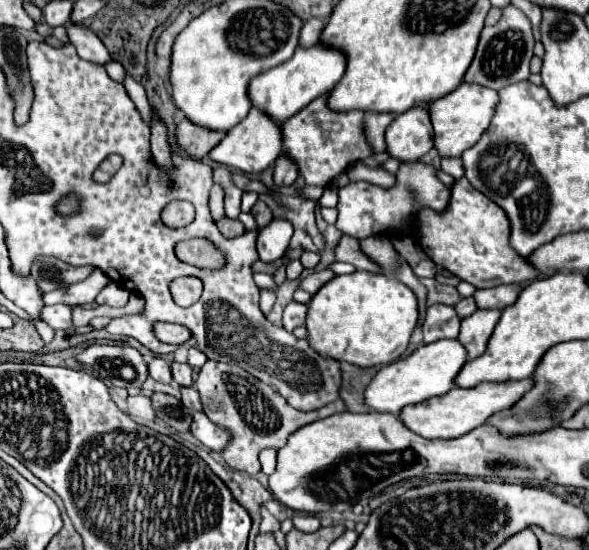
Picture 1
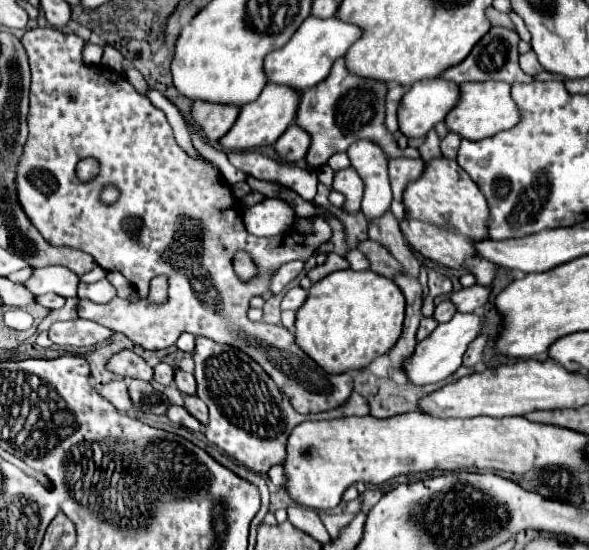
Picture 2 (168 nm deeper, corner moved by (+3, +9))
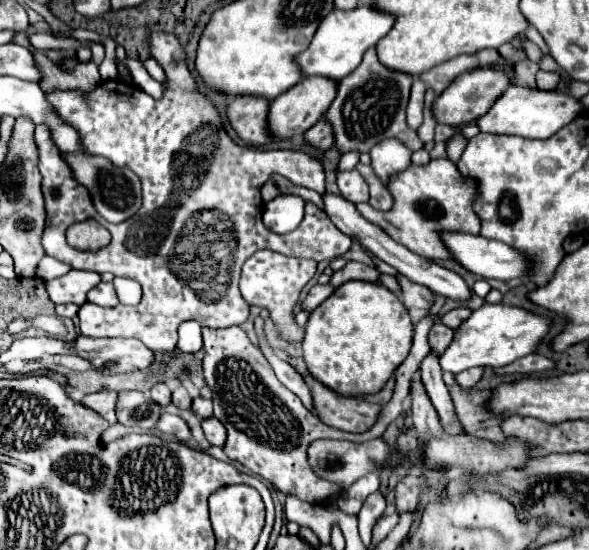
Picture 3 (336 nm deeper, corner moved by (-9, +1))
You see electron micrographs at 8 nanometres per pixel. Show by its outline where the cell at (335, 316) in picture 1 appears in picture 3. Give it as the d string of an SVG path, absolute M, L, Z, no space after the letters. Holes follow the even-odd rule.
M352 280L334 290L308 318L302 358L308 372L342 396L376 394L412 346L412 320L400 298L372 282Z

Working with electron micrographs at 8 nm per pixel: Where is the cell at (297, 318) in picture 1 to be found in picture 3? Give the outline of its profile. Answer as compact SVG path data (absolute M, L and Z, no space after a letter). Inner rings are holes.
M316 284L316 286L312 286L312 290L308 292L308 296L306 296L304 302L302 302L302 310L306 310L306 312L314 312L314 308L320 306L332 292L334 292L334 290L330 288L330 284L326 284L326 286Z

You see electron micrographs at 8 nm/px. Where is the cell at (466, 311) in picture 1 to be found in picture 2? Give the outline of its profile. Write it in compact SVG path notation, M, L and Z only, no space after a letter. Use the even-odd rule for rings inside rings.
M448 300L440 302L440 304L436 306L436 310L434 310L434 318L436 318L438 322L448 322L450 316L454 316L454 314L456 314L456 308L454 308L454 304L448 302Z

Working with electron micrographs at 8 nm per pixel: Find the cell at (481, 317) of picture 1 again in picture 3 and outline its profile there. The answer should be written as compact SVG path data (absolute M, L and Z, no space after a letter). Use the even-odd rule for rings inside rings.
M480 366L480 368L474 368L474 370L464 370L464 372L460 372L460 374L456 376L456 380L458 380L460 386L470 388L470 386L474 386L474 384L482 378L482 374L484 374L484 368Z

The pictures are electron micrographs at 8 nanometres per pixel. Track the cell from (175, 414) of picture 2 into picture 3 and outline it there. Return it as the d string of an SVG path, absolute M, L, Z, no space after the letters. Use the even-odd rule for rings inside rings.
M162 414L158 424L156 424L162 432L166 432L170 438L178 438L182 442L188 442L192 438L192 432L190 432L190 426L186 424L186 420L182 420L180 416L174 416L174 414Z

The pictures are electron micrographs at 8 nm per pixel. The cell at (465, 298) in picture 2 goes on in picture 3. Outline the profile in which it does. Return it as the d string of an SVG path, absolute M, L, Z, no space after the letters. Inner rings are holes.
M460 306L460 308L454 308L454 310L450 310L450 312L446 312L440 320L446 324L446 326L450 326L450 328L458 328L468 316L472 314L472 310L470 308L464 308L464 306Z

